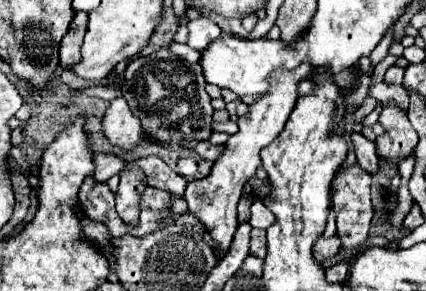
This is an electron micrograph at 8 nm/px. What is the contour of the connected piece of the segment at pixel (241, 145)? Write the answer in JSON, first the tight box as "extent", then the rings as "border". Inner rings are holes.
{"extent":[185,63,313,257],"border":[[[303,63],[303,67],[295,67],[295,71],[275,71],[275,75],[271,75],[271,91],[263,93],[261,99],[257,99],[255,103],[249,105],[249,113],[239,117],[239,121],[237,121],[239,131],[235,135],[231,135],[223,155],[215,161],[211,173],[205,179],[189,183],[185,189],[185,201],[189,205],[189,211],[209,229],[209,235],[219,243],[219,247],[221,247],[221,251],[217,253],[219,257],[223,257],[227,253],[233,233],[239,225],[237,223],[237,203],[241,199],[241,193],[243,193],[247,181],[255,175],[257,167],[261,165],[259,151],[263,147],[267,147],[283,131],[287,117],[293,111],[295,101],[299,97],[297,85],[303,79],[307,79],[311,69],[313,67],[307,67],[307,63]]]}

